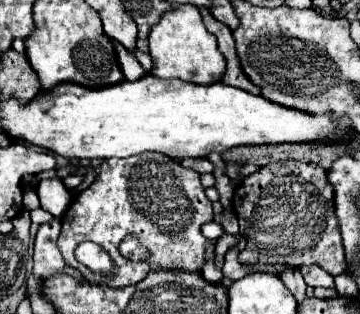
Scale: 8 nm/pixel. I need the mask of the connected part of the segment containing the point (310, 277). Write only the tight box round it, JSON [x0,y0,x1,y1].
[298,266,334,288]

